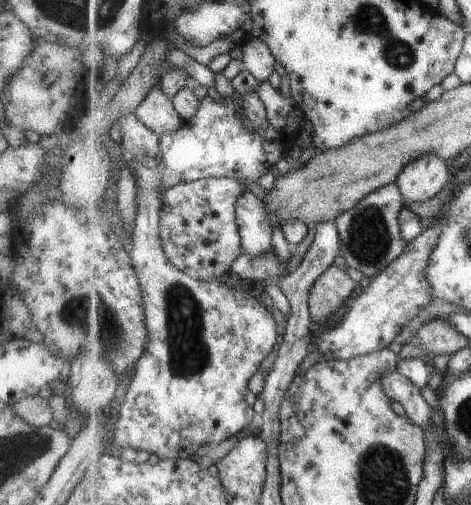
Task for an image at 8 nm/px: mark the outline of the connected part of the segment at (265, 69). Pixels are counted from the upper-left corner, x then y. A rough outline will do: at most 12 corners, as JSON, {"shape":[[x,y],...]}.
{"shape":[[262,39],[241,47],[241,66],[268,81],[276,59]]}

